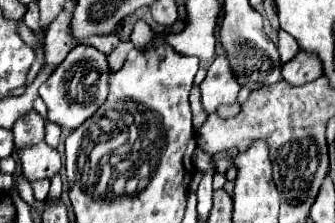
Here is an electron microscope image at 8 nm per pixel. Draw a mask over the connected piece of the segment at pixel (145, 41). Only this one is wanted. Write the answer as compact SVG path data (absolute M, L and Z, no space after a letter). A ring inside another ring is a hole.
M139 21L131 33L131 43L137 49L147 49L151 45L151 39L153 39L153 29L145 21Z

